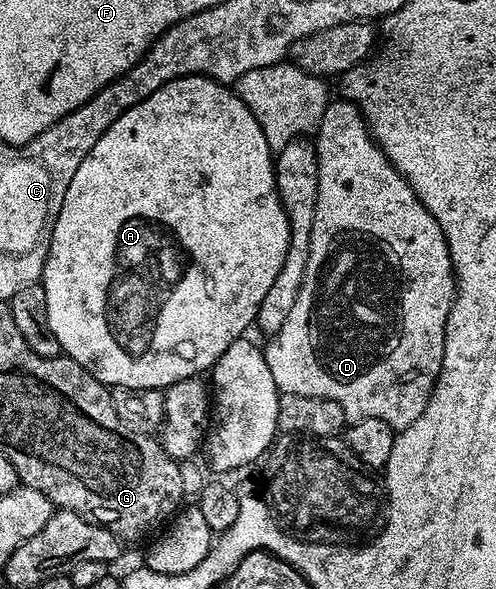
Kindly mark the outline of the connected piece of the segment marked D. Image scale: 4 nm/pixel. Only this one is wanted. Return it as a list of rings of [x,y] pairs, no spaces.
[[[346,98],[328,99],[327,108],[318,122],[313,143],[317,150],[317,214],[313,218],[313,238],[309,238],[309,262],[305,266],[305,278],[301,282],[301,290],[297,294],[297,302],[293,302],[293,310],[285,318],[281,330],[273,333],[273,338],[265,344],[265,355],[269,362],[269,370],[273,374],[273,382],[280,393],[292,392],[316,396],[319,400],[332,400],[341,406],[348,421],[354,422],[365,418],[381,418],[389,422],[389,426],[402,430],[410,426],[425,410],[431,397],[431,391],[439,380],[439,371],[443,365],[445,354],[445,330],[451,307],[455,301],[455,267],[451,265],[451,247],[447,245],[445,234],[429,214],[429,210],[419,201],[419,195],[412,190],[409,182],[393,166],[393,162],[375,143],[375,137],[363,112],[356,104]]]

